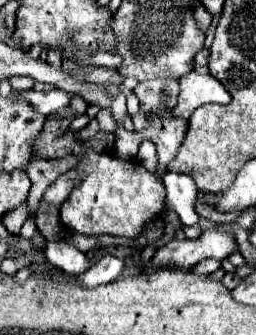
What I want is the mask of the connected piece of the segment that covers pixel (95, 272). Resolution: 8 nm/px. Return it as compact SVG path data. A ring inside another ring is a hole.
M104 256L90 270L86 270L80 276L76 276L74 280L80 280L84 286L92 288L92 286L116 280L122 274L124 268L126 268L126 264L124 264L122 258L118 258L118 256Z

